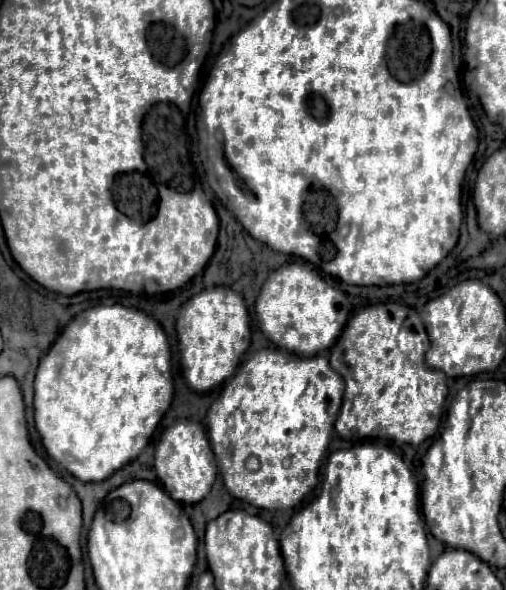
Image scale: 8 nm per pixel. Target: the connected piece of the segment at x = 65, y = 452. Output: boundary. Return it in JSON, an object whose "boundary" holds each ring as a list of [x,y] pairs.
{"boundary":[[[120,304],[114,306],[94,306],[90,310],[84,310],[82,314],[78,314],[60,334],[60,338],[54,342],[54,346],[48,350],[48,354],[40,360],[38,372],[36,372],[36,382],[34,382],[34,422],[36,422],[36,430],[40,434],[40,440],[46,448],[46,452],[62,466],[66,468],[70,474],[74,474],[78,480],[82,482],[100,482],[106,480],[110,474],[114,474],[116,470],[120,470],[122,466],[126,466],[128,462],[132,462],[142,450],[151,441],[154,431],[159,425],[164,412],[170,408],[172,402],[172,374],[170,374],[170,346],[164,330],[160,328],[160,324],[146,316],[140,310],[134,308],[126,308]]]}

